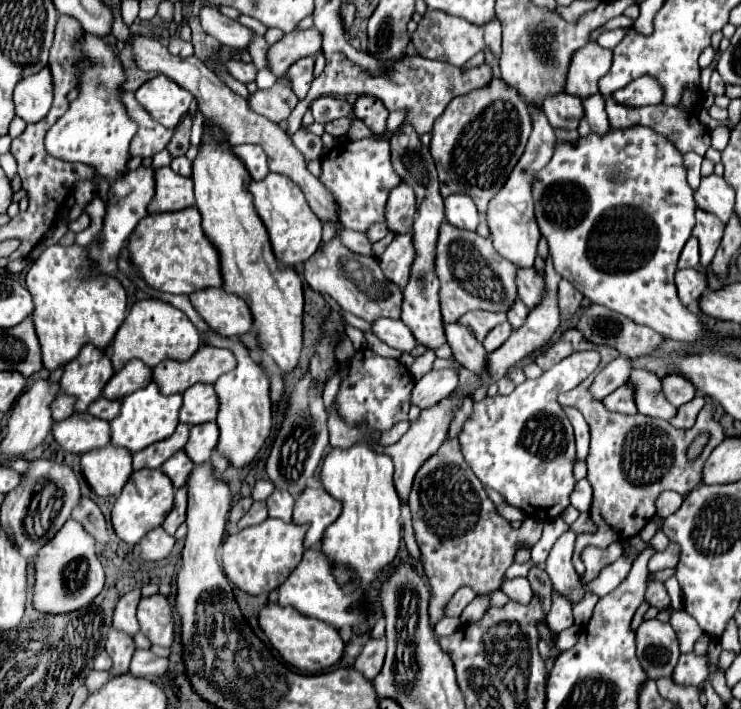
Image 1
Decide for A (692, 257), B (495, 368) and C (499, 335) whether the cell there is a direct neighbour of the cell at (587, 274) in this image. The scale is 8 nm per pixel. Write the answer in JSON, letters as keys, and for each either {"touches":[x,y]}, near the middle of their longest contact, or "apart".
{"A":{"touches":[681,251]},"B":{"touches":[554,268]},"C":"apart"}

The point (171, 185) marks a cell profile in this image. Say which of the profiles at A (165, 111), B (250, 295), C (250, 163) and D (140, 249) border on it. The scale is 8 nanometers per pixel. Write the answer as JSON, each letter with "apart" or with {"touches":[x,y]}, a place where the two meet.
{"A":"apart","B":{"touches":[193,190]},"C":"apart","D":{"touches":[171,211]}}

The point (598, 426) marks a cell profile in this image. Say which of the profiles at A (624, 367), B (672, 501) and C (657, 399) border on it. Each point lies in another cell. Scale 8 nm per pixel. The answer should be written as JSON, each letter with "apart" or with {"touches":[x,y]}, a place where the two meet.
{"A":{"touches":[591,395]},"B":{"touches":[662,492]},"C":{"touches":[652,416]}}

